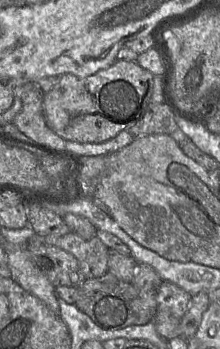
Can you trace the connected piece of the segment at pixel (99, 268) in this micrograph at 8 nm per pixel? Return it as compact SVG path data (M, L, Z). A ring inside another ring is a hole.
M70 231L65 235L47 235L44 242L71 253L79 262L84 279L103 276L108 270L109 248L98 236L85 240Z

